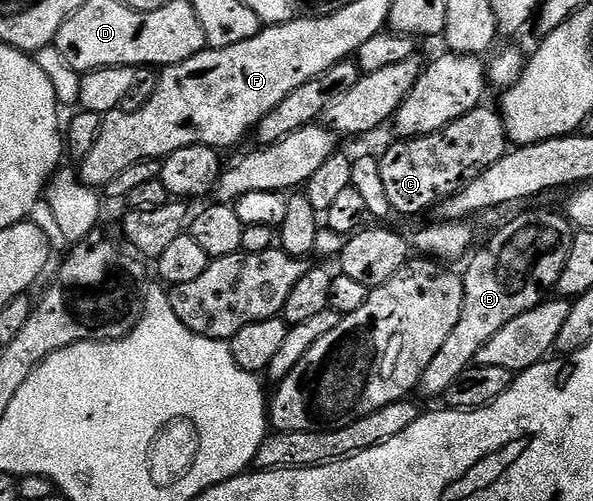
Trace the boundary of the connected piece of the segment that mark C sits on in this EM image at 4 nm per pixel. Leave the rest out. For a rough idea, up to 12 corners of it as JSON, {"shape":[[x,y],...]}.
{"shape":[[496,108],[394,140],[379,175],[394,214],[432,210],[499,163]]}

